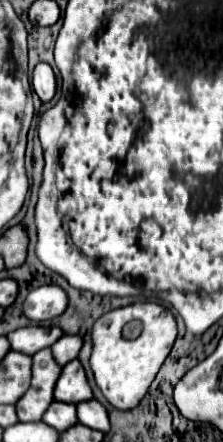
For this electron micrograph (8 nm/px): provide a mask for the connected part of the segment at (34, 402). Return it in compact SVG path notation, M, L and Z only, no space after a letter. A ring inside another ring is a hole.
M44 348L32 356L32 384L28 392L16 402L16 414L20 422L38 422L50 402L54 400L54 384L60 376L60 366L54 362L50 348Z

